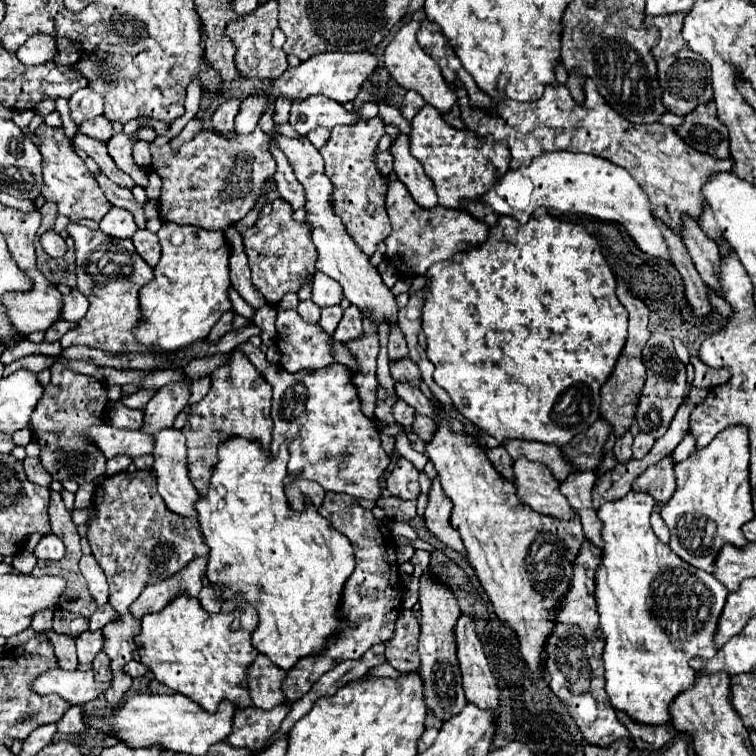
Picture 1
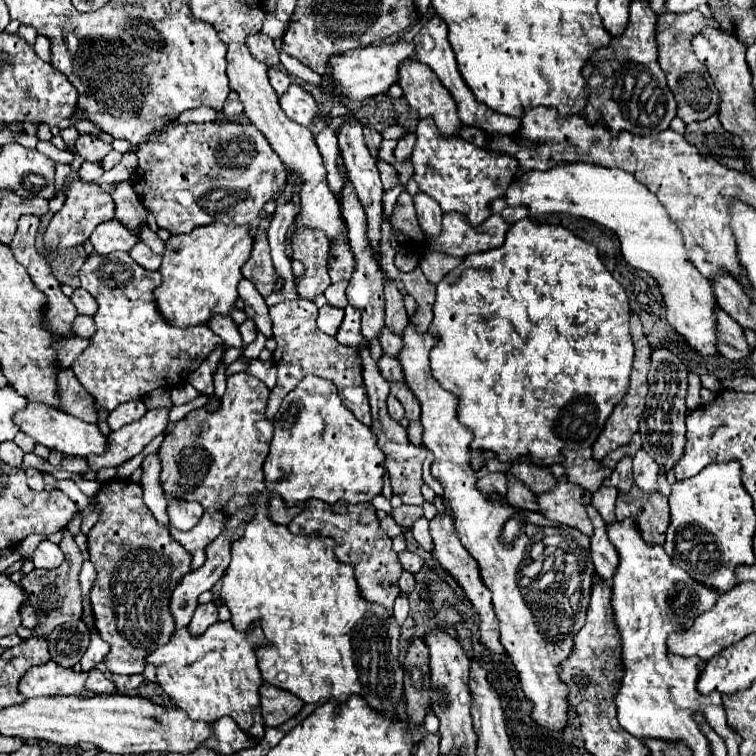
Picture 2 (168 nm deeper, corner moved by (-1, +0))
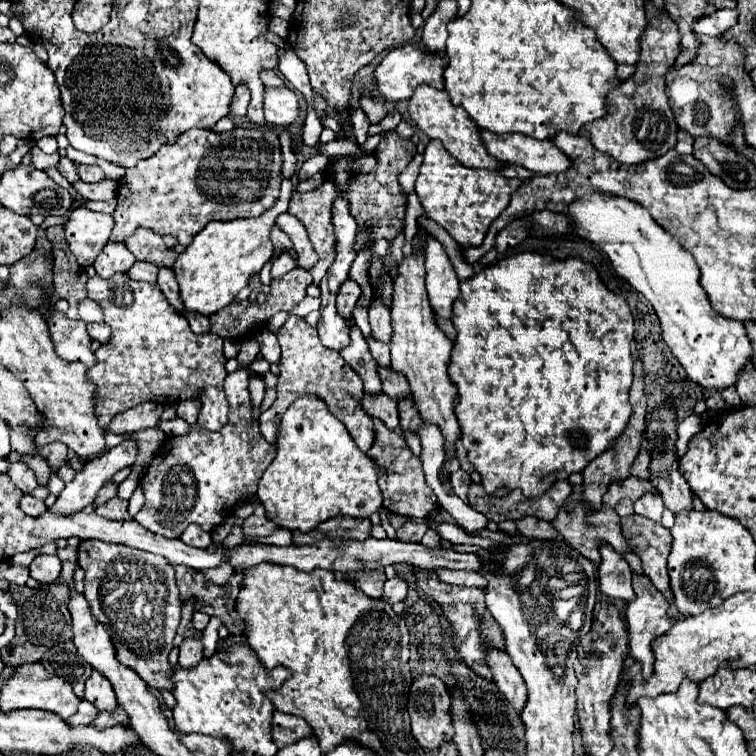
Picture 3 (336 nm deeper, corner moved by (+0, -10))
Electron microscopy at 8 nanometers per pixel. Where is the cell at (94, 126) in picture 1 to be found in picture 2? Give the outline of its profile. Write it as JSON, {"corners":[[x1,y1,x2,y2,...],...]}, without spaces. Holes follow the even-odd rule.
{"corners":[[80,135,76,139,74,147,82,155,82,159,90,161,90,163,100,163,112,151,112,147,108,143,102,143,94,135]]}

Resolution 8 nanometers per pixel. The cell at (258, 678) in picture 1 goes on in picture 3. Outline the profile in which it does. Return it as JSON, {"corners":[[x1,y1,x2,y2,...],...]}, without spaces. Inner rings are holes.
{"corners":[[273,711,273,723,271,723,271,737,273,743,281,749,289,743,295,743,303,737,309,737,313,731,305,719,295,715,285,715,281,711]]}

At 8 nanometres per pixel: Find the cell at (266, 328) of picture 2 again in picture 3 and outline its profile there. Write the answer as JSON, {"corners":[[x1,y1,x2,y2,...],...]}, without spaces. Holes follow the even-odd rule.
{"corners":[[259,329,257,331,257,341,259,341,259,345,261,345,261,355,263,355,263,359,265,361,269,361,269,363,279,363,279,343,277,343,277,337,269,331,269,329]]}

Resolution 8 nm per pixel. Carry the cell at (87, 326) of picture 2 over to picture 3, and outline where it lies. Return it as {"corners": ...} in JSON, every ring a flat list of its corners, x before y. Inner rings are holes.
{"corners":[[91,323,91,325,87,325,87,333,89,333,91,339,97,339,99,343,105,343,111,335,111,329,105,323]]}

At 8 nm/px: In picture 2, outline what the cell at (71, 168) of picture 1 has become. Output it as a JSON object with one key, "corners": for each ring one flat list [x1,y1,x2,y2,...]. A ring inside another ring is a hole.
{"corners":[[74,181,66,193,66,203,52,217,46,233,44,233,44,243,48,247,74,247,74,245,84,245,92,231,100,225,114,219,114,201,112,197,102,191,94,183,84,183,84,181]]}

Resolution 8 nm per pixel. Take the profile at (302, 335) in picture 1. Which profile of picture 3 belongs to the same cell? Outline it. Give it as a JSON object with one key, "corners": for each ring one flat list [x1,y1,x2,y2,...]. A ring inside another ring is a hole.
{"corners":[[289,315,289,319,283,323,283,327,277,331,277,339,281,345,281,361,279,361,279,383,277,383,277,399,275,403,259,415,259,429,261,435,269,441,275,443,275,433,279,427,279,421,287,407,301,395,305,393,315,393,319,395,329,411,347,425,349,433,353,435,353,441,361,451,369,451,375,435,373,435,373,423,371,419,363,413,357,411,361,407,361,395,363,395,363,381,344,359,338,351,327,349,319,342,316,328,311,327,303,317]]}

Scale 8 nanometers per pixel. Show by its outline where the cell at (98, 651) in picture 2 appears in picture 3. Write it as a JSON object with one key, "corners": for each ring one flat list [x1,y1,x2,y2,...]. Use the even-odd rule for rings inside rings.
{"corners":[[93,671,91,677,85,681,85,699,95,703,99,711,113,711,113,707,117,707,111,683,105,679,105,675,97,671]]}

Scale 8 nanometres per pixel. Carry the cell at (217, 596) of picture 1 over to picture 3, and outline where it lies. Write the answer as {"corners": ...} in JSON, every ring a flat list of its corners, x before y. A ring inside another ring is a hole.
{"corners":[[187,637,179,647,181,667,193,667,203,659,203,637]]}

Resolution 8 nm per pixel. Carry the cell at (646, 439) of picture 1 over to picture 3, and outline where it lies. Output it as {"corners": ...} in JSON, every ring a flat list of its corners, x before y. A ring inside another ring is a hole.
{"corners":[[647,491,645,495,641,495,635,501,635,513,643,515,643,517,649,517,653,521,661,521,661,513,663,513,661,497,657,493,653,493,653,491]]}

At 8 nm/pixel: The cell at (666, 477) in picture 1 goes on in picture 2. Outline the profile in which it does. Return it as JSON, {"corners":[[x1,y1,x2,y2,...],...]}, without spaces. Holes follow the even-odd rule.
{"corners":[[636,485,630,489,630,493,620,493,616,499,616,519,624,521,632,517,642,539,648,545,662,545,666,529,670,525,670,509,668,499,660,493,642,493]]}

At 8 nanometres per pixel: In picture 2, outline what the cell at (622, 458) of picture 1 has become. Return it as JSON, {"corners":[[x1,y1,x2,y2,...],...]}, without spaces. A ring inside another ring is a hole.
{"corners":[[624,457,624,459,616,465,616,469,614,469,614,473,608,477,606,485,616,487,620,493,628,493,628,491,630,491,630,487,634,485,634,481,632,481,632,459,630,459,630,457]]}

